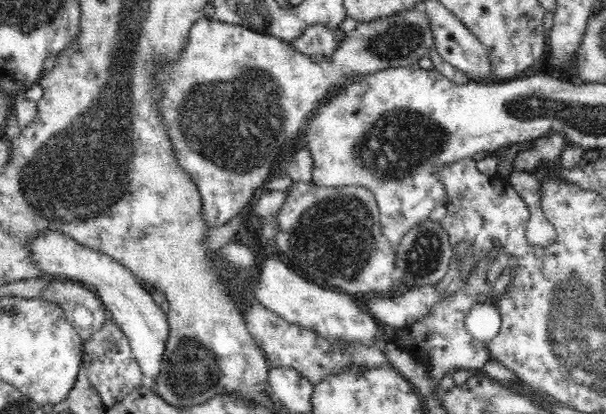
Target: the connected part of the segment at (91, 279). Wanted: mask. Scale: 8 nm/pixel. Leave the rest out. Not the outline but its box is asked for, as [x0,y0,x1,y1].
[29,230,169,387]

